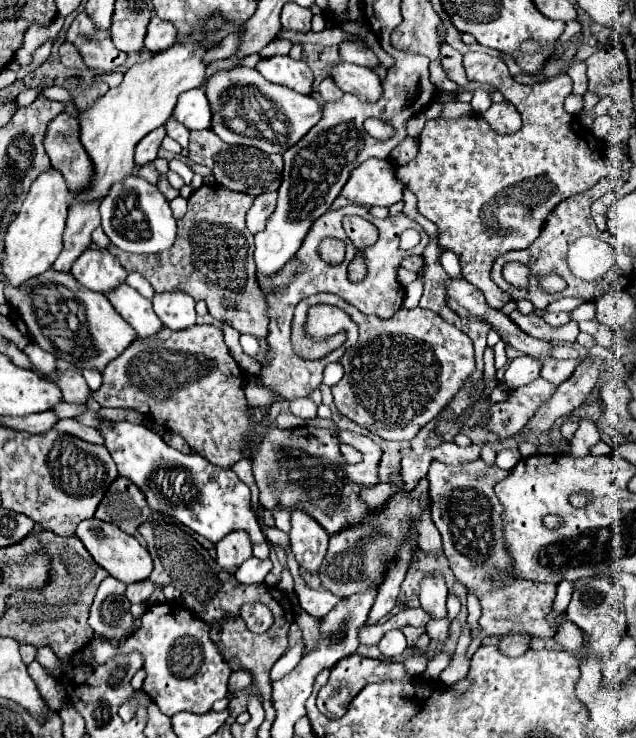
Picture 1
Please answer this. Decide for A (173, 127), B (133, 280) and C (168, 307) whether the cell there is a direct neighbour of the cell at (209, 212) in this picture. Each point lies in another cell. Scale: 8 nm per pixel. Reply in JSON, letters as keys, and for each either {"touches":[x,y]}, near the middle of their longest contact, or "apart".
{"A":"apart","B":{"touches":[145,278]},"C":{"touches":[180,291]}}

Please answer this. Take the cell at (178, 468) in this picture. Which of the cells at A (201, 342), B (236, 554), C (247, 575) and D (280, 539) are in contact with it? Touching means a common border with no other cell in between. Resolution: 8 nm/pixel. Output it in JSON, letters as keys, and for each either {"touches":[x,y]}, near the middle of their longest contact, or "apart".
{"A":{"touches":[210,461]},"B":{"touches":[243,530]},"C":{"touches":[258,558]},"D":{"touches":[265,537]}}

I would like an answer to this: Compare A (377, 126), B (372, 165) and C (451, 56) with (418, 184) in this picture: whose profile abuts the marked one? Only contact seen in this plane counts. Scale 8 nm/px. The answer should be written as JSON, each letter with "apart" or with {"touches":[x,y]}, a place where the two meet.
{"A":"apart","B":{"touches":[398,177]},"C":{"touches":[464,70]}}

